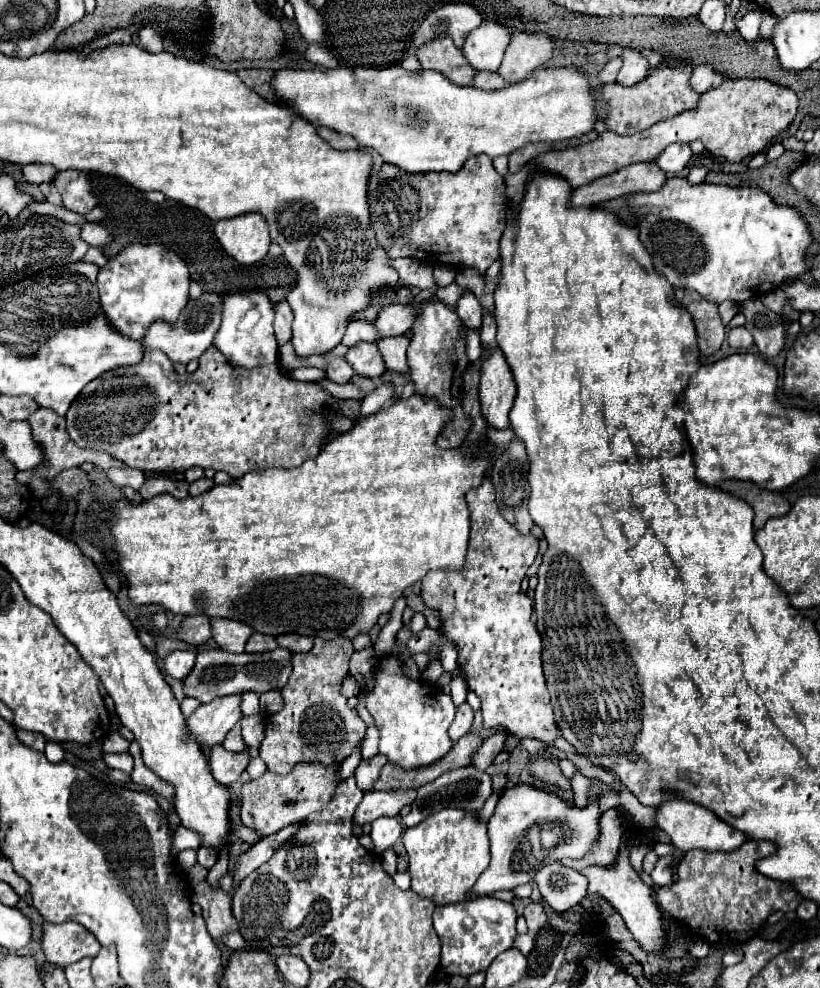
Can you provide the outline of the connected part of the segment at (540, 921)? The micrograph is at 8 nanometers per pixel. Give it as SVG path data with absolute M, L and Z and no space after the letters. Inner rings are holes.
M529 902L529 904L525 906L523 916L525 916L525 920L527 920L527 926L529 926L529 932L531 932L531 934L537 934L537 932L545 926L545 920L547 920L543 906L541 906L541 904L535 904L535 902Z

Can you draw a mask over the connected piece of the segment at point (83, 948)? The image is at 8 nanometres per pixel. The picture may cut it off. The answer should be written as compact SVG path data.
M77 922L43 924L43 952L51 964L61 968L79 962L81 958L95 958L101 944Z

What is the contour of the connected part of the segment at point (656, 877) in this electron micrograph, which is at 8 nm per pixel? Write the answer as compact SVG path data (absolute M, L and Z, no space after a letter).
M674 847L668 855L659 858L653 872L650 874L655 886L663 888L663 886L671 886L673 884L672 873L668 865L676 851L677 849Z

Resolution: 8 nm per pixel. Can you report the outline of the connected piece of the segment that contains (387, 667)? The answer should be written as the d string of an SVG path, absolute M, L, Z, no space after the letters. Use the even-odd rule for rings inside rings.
M395 656L379 658L373 670L373 688L365 692L363 704L373 716L373 726L379 730L379 754L383 754L389 764L411 770L429 766L449 752L453 742L447 730L455 718L455 704L449 694L439 692L431 684L407 678L401 666L401 660Z

